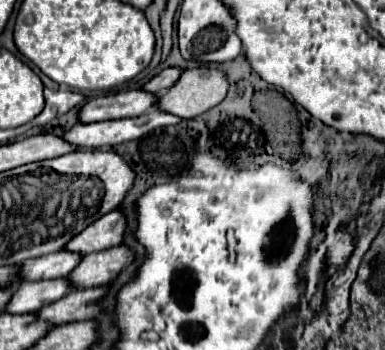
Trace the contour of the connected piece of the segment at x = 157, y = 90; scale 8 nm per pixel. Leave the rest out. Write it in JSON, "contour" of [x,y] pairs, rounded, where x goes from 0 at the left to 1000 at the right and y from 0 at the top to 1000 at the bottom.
{"contour":[[[434,194],[418,211],[408,211],[403,223],[392,223],[371,251],[377,251],[377,263],[392,263],[392,269],[408,269],[413,274],[429,257],[439,257],[460,234],[465,217],[470,217],[470,200],[465,194]]]}

